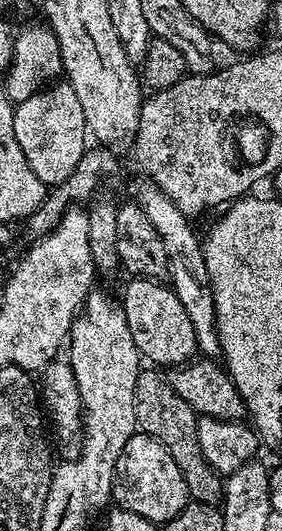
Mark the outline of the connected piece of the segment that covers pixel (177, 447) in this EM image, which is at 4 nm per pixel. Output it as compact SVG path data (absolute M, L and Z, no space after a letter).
M143 367L139 370L137 387L133 390L133 411L137 411L136 426L153 439L157 439L161 443L161 447L165 447L165 451L169 451L169 455L173 455L173 463L177 463L178 469L181 470L181 479L185 479L185 487L190 500L200 501L209 507L218 506L223 499L225 481L217 471L213 471L213 467L209 467L209 463L205 463L205 455L201 455L201 443L197 443L199 417L189 407L189 403L185 403L185 399L181 399L181 395L177 395L177 391L173 391L170 380L159 373L162 372L155 367Z

